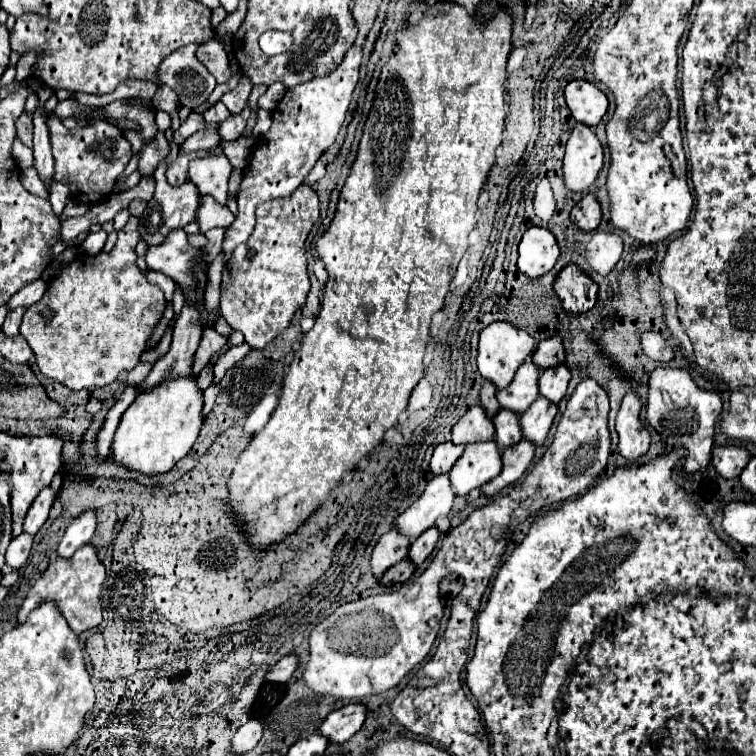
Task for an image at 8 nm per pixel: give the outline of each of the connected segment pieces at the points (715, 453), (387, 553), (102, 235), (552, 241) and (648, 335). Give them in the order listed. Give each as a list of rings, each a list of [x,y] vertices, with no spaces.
[[[716,446],[712,450],[712,464],[722,478],[740,476],[742,468],[748,464],[750,454],[740,446]]]
[[[394,530],[386,532],[372,550],[372,558],[370,558],[372,576],[380,578],[390,566],[402,562],[408,556],[408,548],[410,548],[408,538],[404,538]]]
[[[100,230],[100,232],[90,232],[90,234],[86,236],[86,240],[80,244],[80,252],[82,252],[82,254],[98,254],[98,252],[102,250],[104,242],[106,242],[106,232],[104,232],[104,230]]]
[[[532,226],[518,248],[518,270],[528,278],[540,278],[552,270],[558,254],[556,238],[546,228]]]
[[[644,332],[642,334],[642,350],[648,358],[652,358],[654,362],[670,362],[672,360],[672,346],[668,344],[668,340],[664,340],[658,332]]]

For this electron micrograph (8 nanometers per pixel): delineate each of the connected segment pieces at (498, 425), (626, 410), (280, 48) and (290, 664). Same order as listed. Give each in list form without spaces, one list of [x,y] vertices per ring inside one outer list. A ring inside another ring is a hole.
[[[500,410],[496,416],[494,416],[494,428],[496,428],[496,444],[498,444],[498,450],[506,450],[508,446],[520,442],[520,430],[518,430],[518,414],[510,412],[510,410]]]
[[[628,392],[616,416],[616,432],[620,438],[616,452],[628,462],[636,462],[638,458],[642,458],[650,446],[650,434],[646,426],[640,422],[640,408],[640,398]]]
[[[264,32],[260,36],[260,48],[266,54],[282,54],[292,46],[292,36],[284,32]]]
[[[284,656],[278,664],[274,664],[268,674],[266,674],[266,680],[268,682],[278,682],[278,684],[284,684],[292,678],[294,670],[298,668],[298,658],[296,656]]]

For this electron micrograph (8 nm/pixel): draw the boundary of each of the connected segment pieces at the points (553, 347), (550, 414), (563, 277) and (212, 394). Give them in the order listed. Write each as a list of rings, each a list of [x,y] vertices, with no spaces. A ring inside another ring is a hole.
[[[548,338],[542,340],[534,354],[532,354],[532,362],[538,364],[540,370],[548,370],[554,366],[560,366],[564,362],[564,346],[560,342],[560,338]]]
[[[536,398],[536,402],[520,416],[520,428],[522,436],[530,440],[534,446],[542,446],[548,430],[554,422],[554,416],[558,412],[556,404],[550,404],[546,398]]]
[[[566,266],[554,280],[554,292],[558,294],[564,312],[582,314],[594,306],[598,286],[580,272],[578,266]]]
[[[211,384],[205,391],[204,391],[204,408],[203,408],[203,416],[204,419],[208,416],[208,414],[211,412],[215,400],[218,396],[220,390],[220,384]]]

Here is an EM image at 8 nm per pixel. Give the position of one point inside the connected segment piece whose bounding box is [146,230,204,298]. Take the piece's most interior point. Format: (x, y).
(175, 257)

